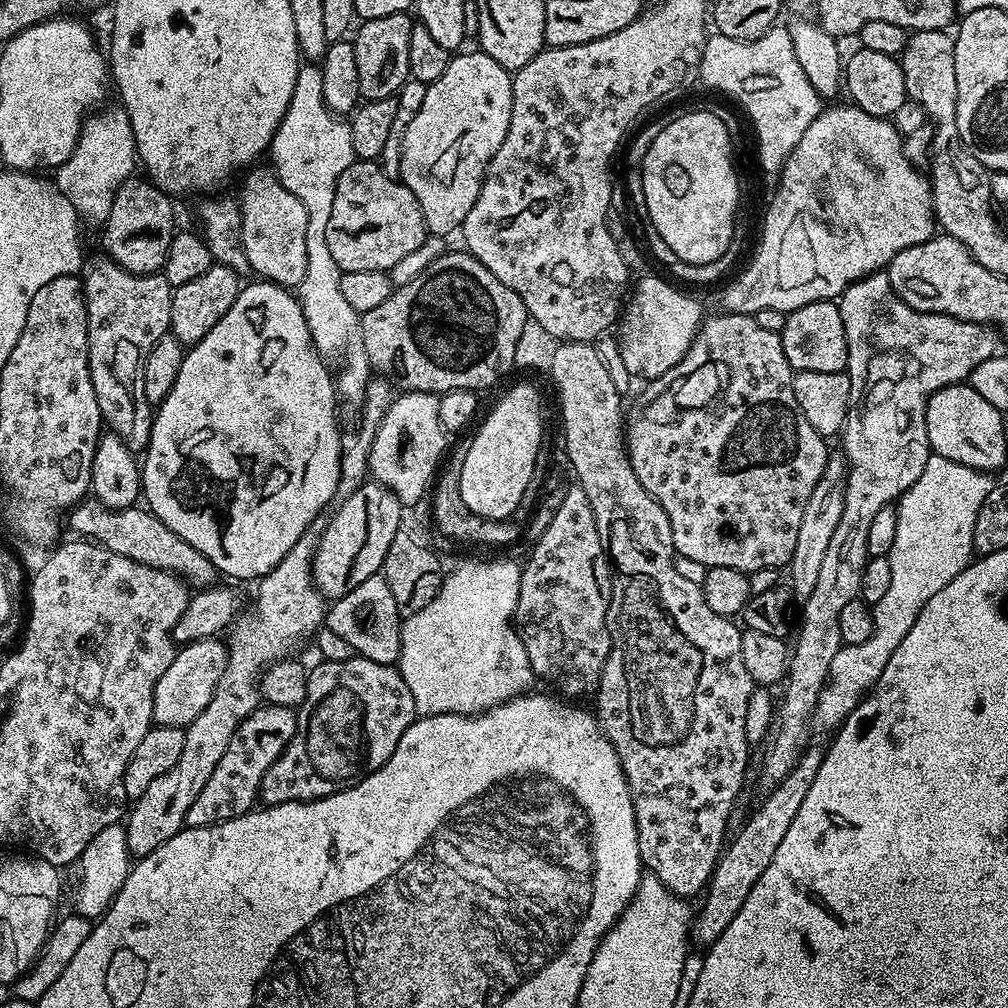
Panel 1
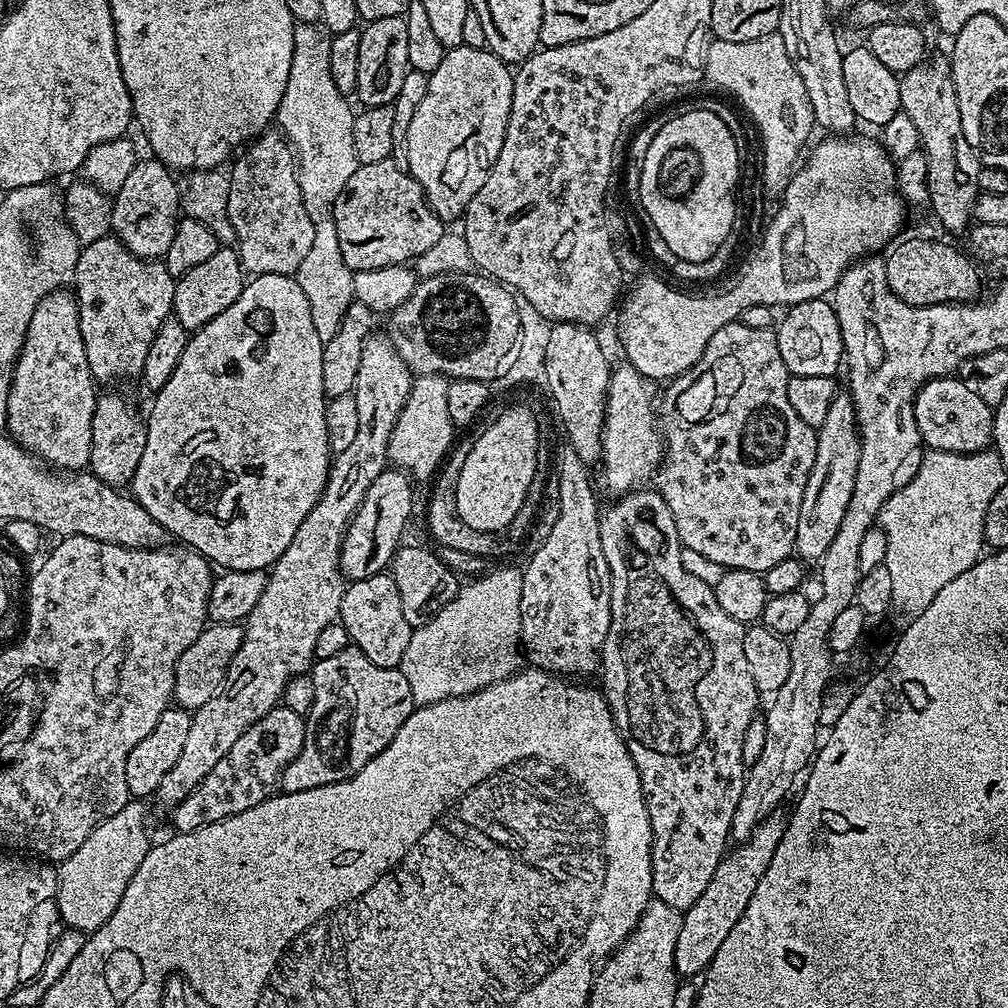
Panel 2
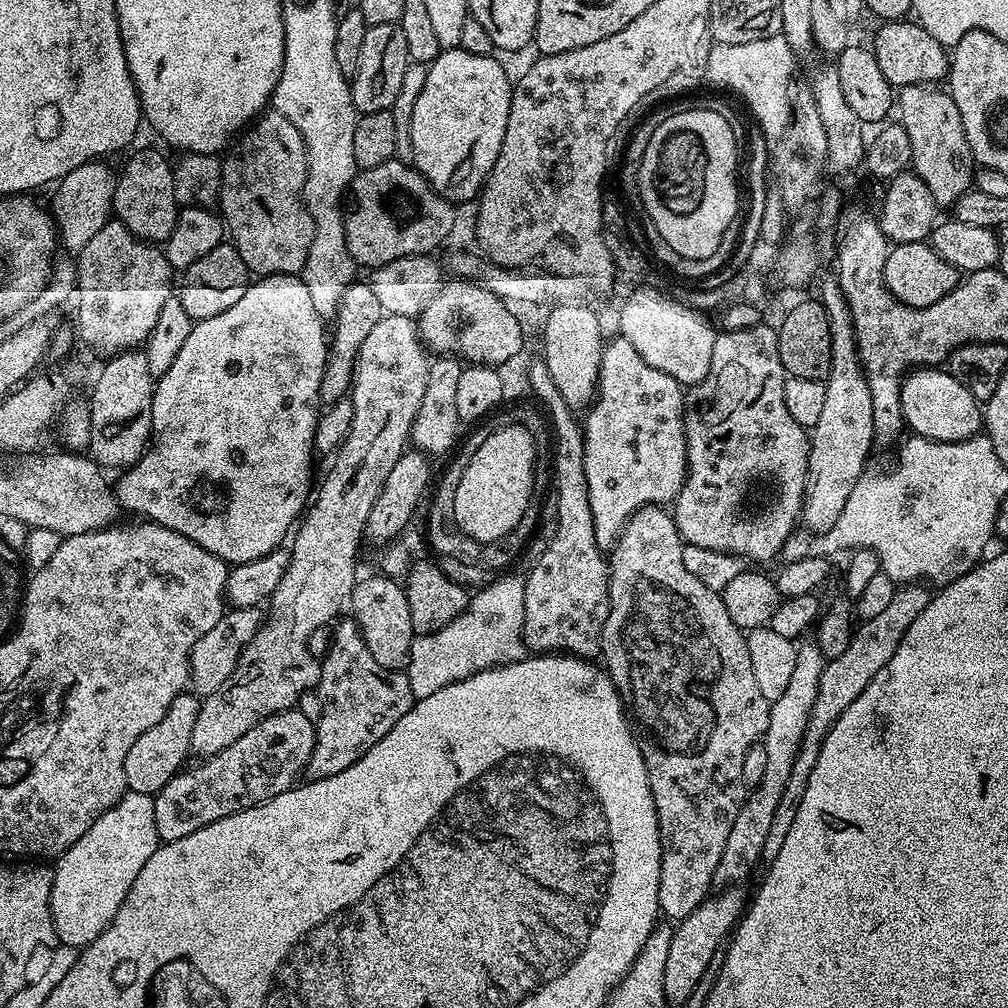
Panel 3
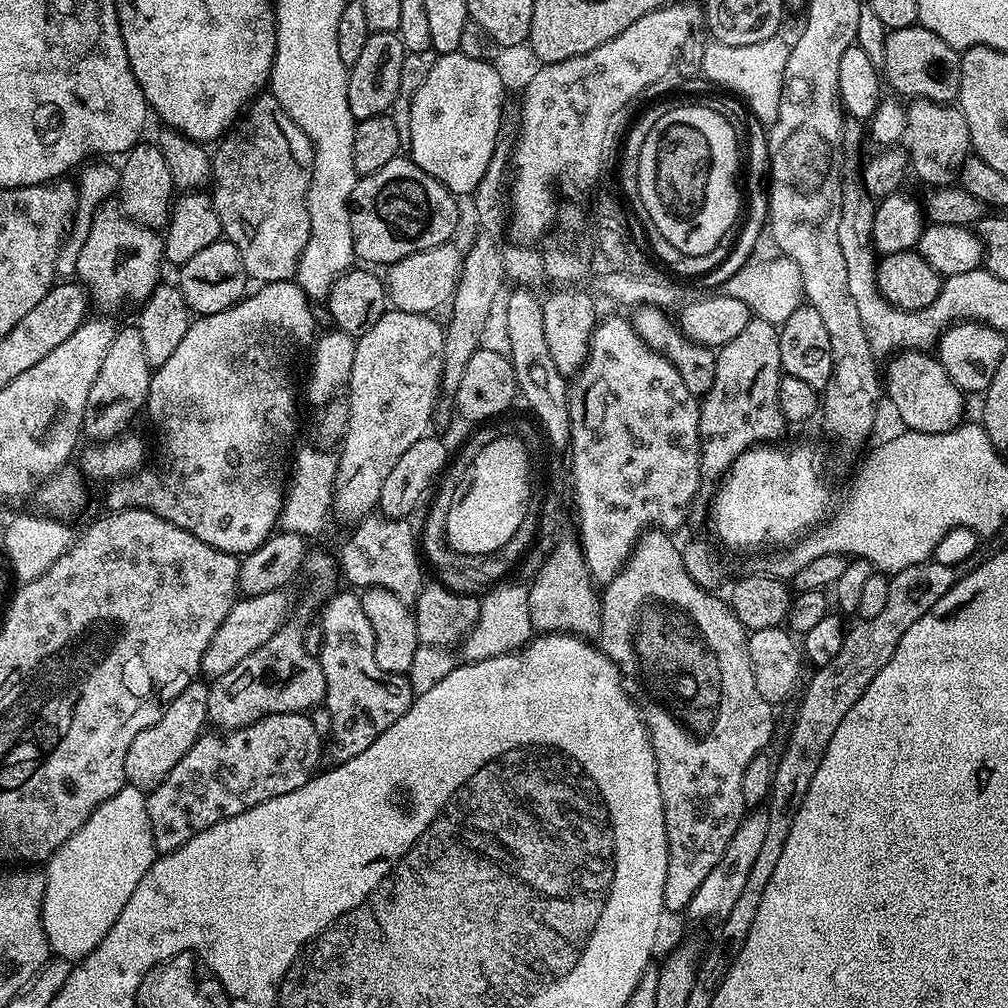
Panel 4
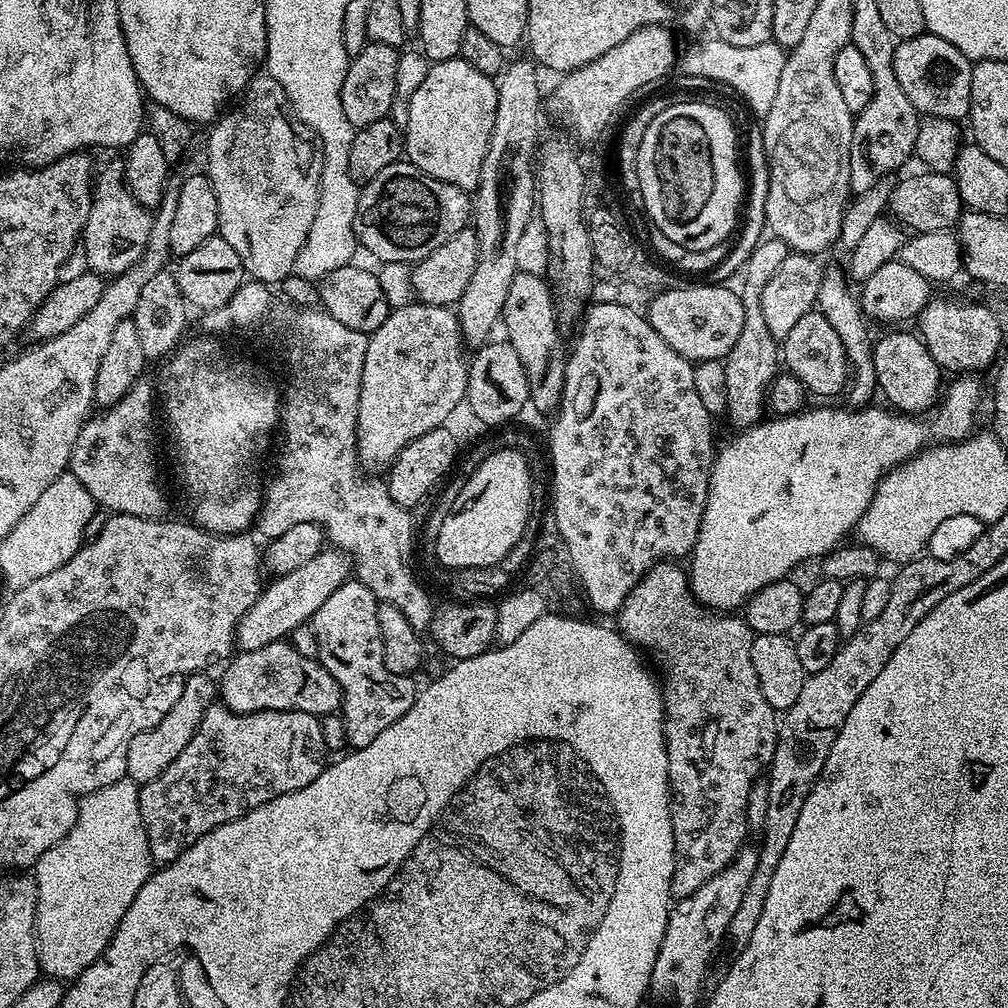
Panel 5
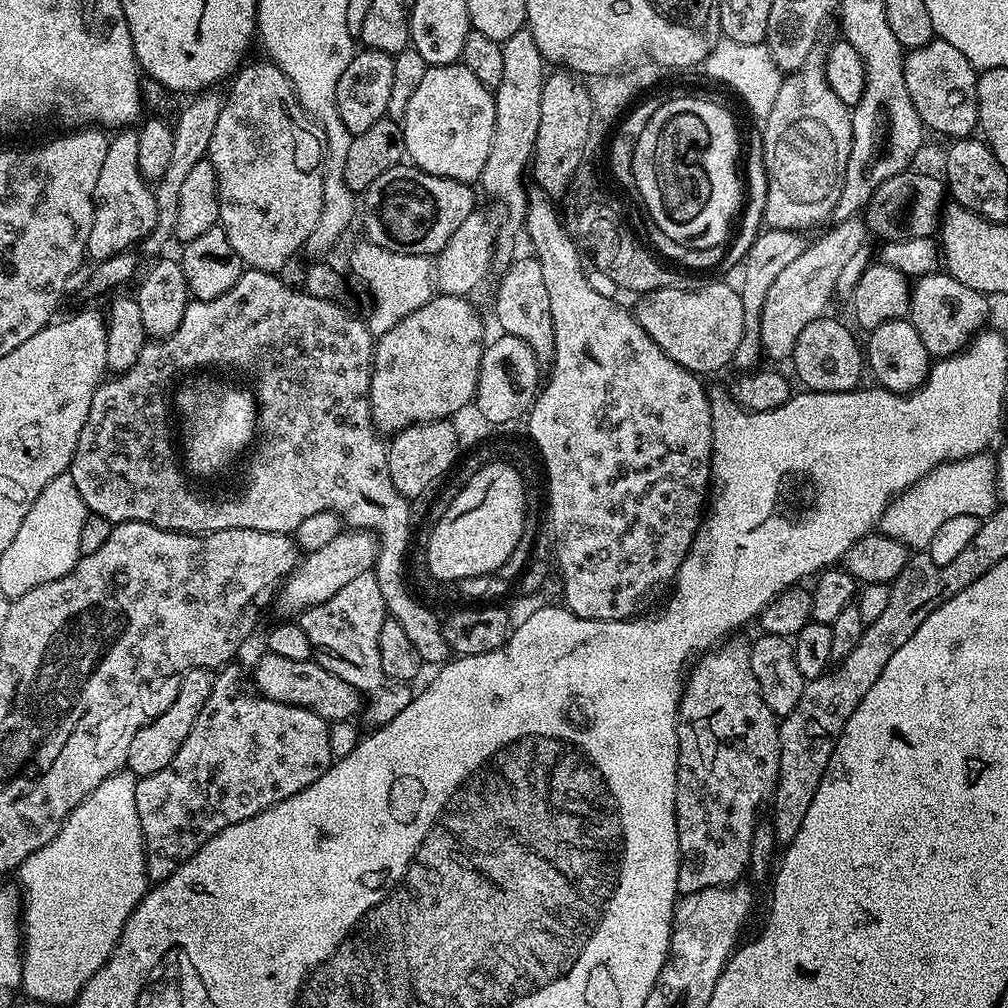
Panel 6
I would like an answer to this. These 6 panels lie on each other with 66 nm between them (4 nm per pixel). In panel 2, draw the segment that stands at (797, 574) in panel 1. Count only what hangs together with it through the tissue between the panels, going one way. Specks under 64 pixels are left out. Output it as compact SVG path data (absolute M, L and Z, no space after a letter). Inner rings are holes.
M844 390L837 391L834 402L830 402L826 422L822 422L816 433L814 470L810 470L810 478L806 482L806 494L802 494L802 510L798 514L798 534L794 549L795 555L801 561L819 562L826 554L826 550L830 550L830 542L834 542L838 529L842 527L842 518L846 518L846 506L850 506L850 497L854 495L854 478L858 478L860 442L860 427L856 425L856 411L851 395Z

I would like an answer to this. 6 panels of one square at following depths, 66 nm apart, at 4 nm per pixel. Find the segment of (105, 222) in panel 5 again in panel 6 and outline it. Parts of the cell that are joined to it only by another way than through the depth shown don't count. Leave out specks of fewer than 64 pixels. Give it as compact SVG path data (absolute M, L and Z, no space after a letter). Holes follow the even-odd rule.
M117 131L109 139L106 158L94 186L94 226L90 226L88 256L99 262L135 249L156 229L157 218L155 191L138 166L138 131Z

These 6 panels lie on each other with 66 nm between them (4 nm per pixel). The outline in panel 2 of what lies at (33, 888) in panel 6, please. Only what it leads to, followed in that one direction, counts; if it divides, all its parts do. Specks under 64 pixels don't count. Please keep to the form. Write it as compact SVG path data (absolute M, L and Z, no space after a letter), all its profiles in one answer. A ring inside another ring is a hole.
M129 799L128 804L122 806L118 814L114 814L114 818L106 818L106 822L98 825L90 834L90 838L86 838L86 842L82 842L82 846L78 846L78 850L74 850L74 854L70 854L70 858L66 858L59 865L56 904L59 919L69 929L87 934L97 932L110 918L110 914L118 910L118 902L122 902L122 894L126 894L126 886L130 886L130 878L134 878L134 870L142 866L142 858L146 858L150 847L148 812L144 809L144 804L143 799Z

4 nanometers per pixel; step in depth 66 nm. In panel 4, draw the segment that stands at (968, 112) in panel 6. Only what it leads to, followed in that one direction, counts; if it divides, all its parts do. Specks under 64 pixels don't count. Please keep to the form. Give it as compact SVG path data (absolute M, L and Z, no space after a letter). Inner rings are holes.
M919 23L909 28L893 28L886 38L882 76L887 87L889 84L897 92L893 92L897 97L951 105L960 94L960 58L957 49Z

